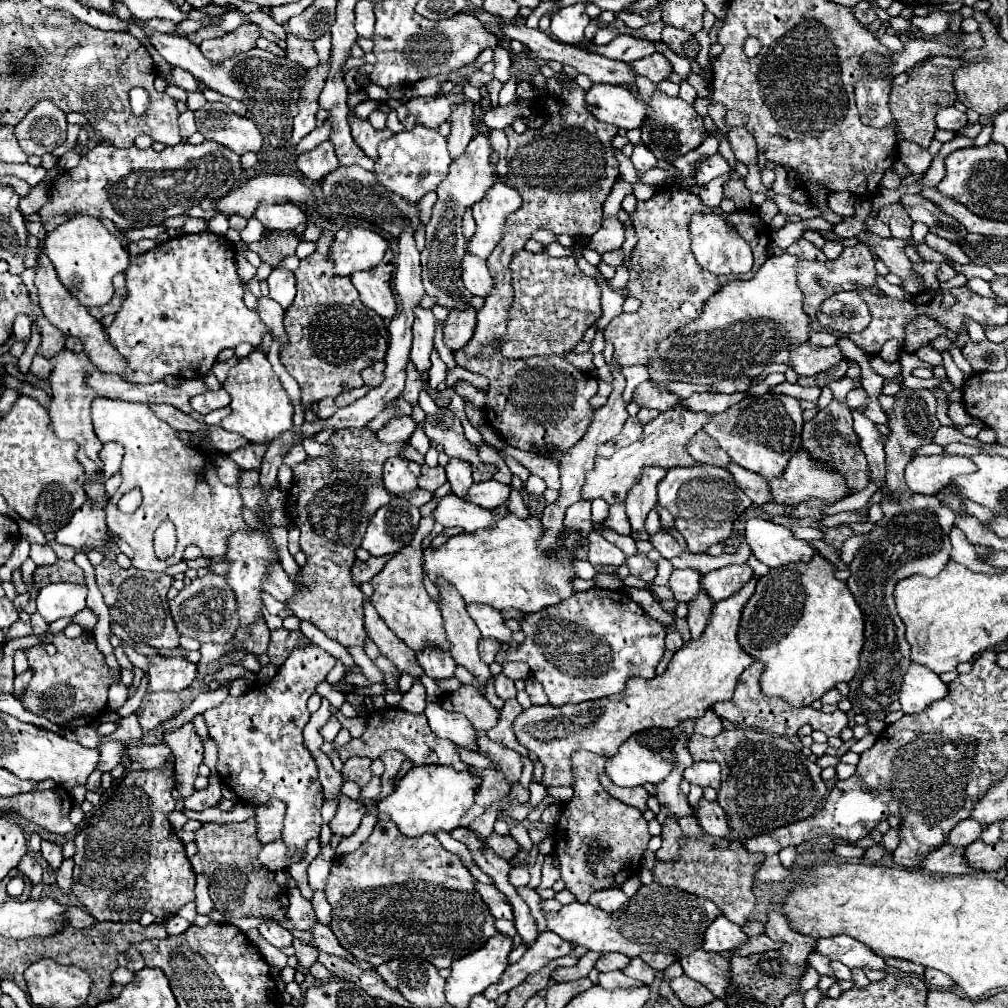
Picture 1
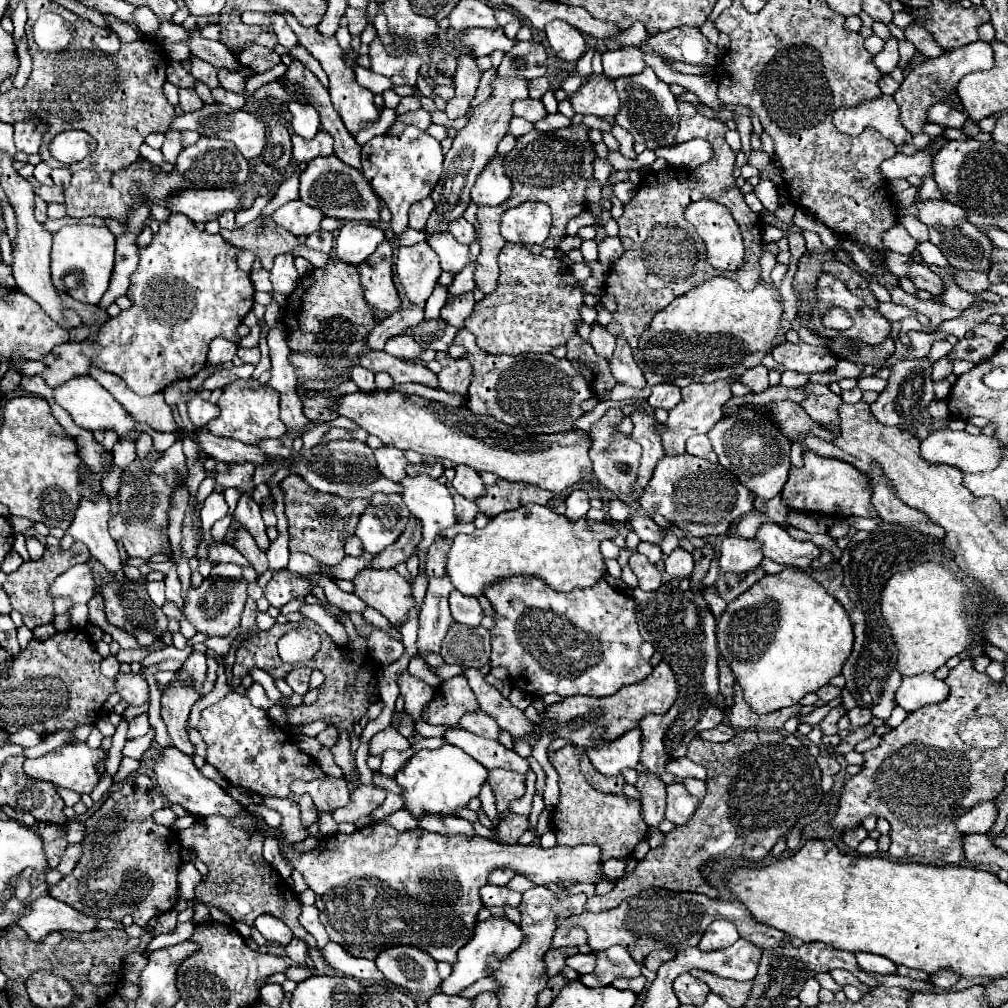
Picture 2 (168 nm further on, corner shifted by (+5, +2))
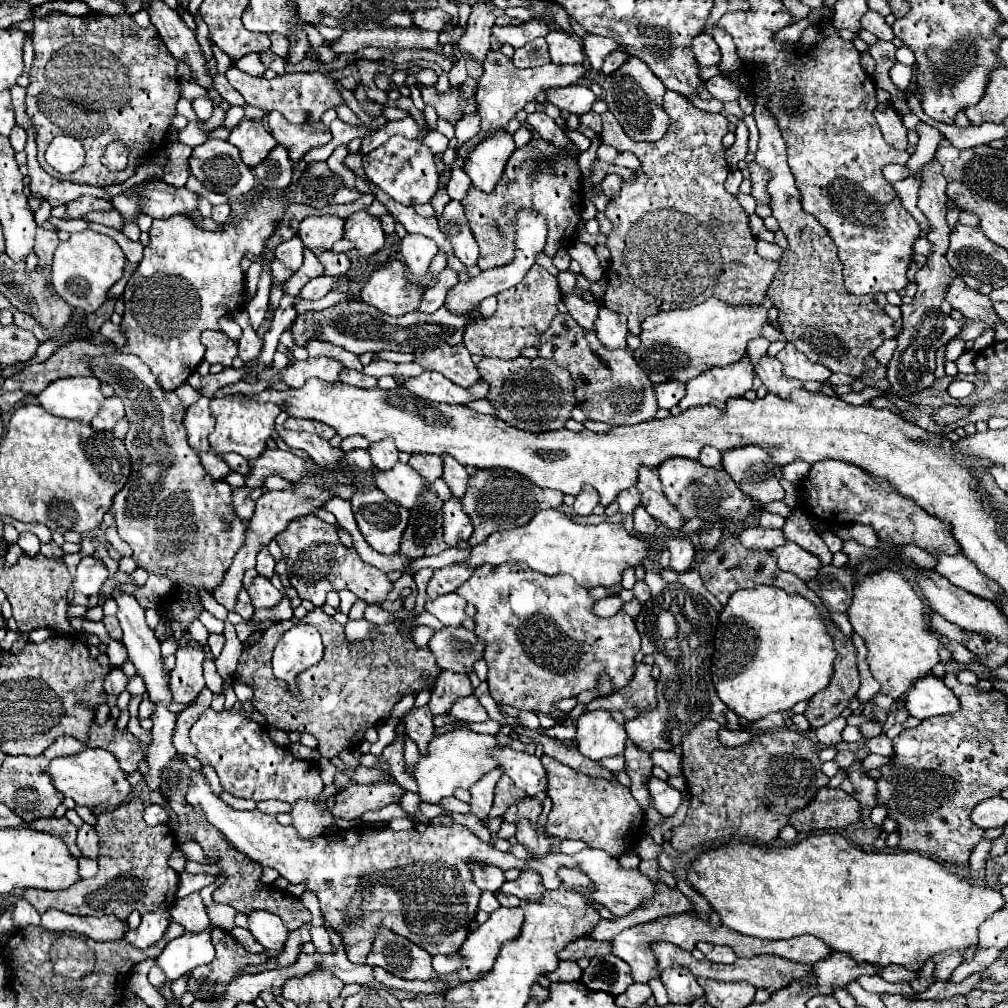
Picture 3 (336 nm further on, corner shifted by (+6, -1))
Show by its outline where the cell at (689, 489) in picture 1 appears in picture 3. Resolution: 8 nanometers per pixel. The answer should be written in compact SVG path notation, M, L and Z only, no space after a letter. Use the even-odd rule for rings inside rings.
M668 459L658 467L658 475L662 481L664 495L668 501L682 513L684 519L700 517L704 521L732 521L738 523L748 517L752 511L752 501L736 487L736 483L730 479L726 471L716 471L716 469L706 469L700 461L690 461L690 459Z

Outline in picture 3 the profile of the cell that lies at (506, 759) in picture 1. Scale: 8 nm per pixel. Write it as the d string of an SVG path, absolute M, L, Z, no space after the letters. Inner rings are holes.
M470 695L470 697L462 697L458 701L454 701L454 705L450 707L450 713L456 717L456 719L464 719L464 721L486 721L488 719L488 713L486 709L480 705L478 697Z

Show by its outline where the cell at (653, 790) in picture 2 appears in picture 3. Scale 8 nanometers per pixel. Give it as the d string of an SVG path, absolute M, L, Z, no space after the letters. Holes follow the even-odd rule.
M628 739L626 741L626 749L624 749L624 757L626 757L626 773L632 779L630 791L632 791L634 799L638 801L638 805L642 809L648 809L648 805L650 805L650 793L648 793L648 787L644 785L644 777L652 775L650 755L646 751L642 751L640 747L636 747Z

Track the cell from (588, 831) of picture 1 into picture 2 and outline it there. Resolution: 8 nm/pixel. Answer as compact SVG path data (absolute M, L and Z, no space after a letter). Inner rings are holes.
M565 746L551 756L551 764L559 774L561 798L553 810L553 832L559 846L579 846L579 844L597 844L601 848L601 860L619 858L625 860L633 854L635 846L645 840L647 826L641 816L641 802L625 794L603 794L587 784L581 774L581 756L587 750L577 746Z

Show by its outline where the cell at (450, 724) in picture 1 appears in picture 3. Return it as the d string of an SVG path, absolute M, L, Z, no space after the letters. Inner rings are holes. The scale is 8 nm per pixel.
M500 747L494 751L494 757L498 759L498 765L504 767L504 773L514 781L514 785L524 789L530 797L546 791L548 773L536 755L518 753L510 747Z

